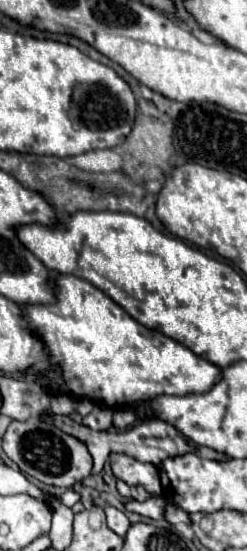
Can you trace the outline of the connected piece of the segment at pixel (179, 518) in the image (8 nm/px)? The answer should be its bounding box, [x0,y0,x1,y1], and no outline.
[166,505,190,525]

